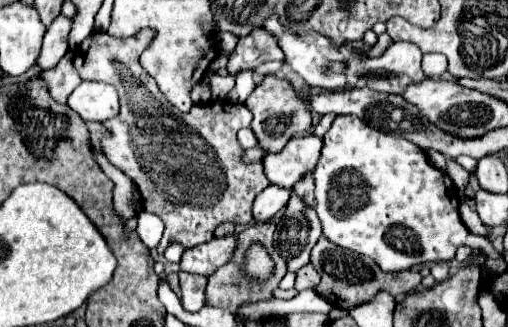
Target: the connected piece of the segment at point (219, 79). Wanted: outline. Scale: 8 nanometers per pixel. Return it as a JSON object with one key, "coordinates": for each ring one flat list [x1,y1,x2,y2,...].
{"coordinates":[[207,72,207,76,209,76,209,82,211,82,213,100,225,98,225,94,235,86,235,76,219,76,215,72]]}

